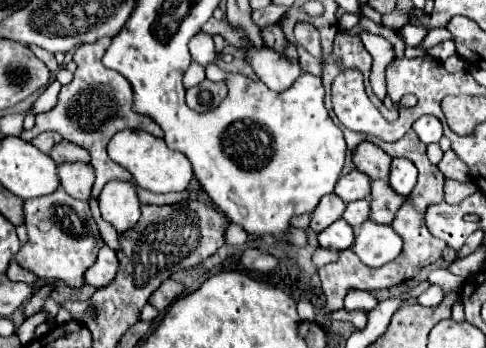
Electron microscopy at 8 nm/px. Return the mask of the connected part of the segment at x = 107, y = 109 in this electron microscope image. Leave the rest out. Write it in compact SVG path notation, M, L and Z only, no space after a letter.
M112 36L108 38L98 38L92 44L82 44L74 50L74 62L78 64L78 70L74 72L74 80L66 86L62 86L58 94L58 102L50 112L38 114L36 116L36 126L32 130L22 130L20 138L22 140L32 140L42 132L60 132L60 136L68 142L74 142L82 148L86 148L92 156L92 166L96 174L96 182L92 188L92 196L98 196L104 184L110 180L130 180L132 174L128 170L122 170L116 162L108 162L108 152L106 146L110 138L126 128L138 128L146 130L152 136L164 136L162 128L156 126L156 122L150 116L138 114L132 110L132 86L130 82L116 70L110 70L102 64L102 56L106 48L110 46Z

